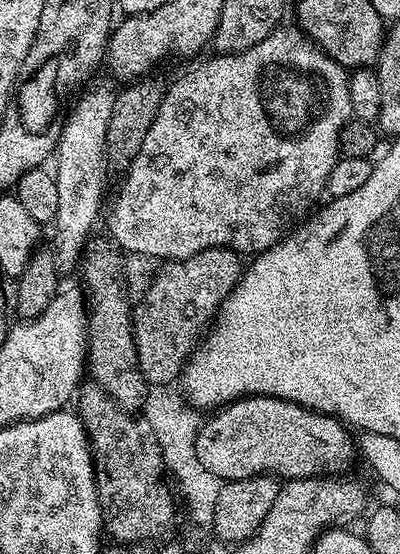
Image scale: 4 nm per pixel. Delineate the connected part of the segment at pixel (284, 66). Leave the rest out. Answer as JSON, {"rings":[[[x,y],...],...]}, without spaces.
{"rings":[[[286,27],[277,28],[265,39],[261,39],[261,43],[257,43],[253,47],[249,47],[240,53],[211,55],[208,61],[201,62],[196,69],[191,69],[188,73],[181,74],[172,85],[168,84],[166,86],[163,94],[163,102],[157,111],[157,119],[153,119],[153,127],[149,127],[149,135],[145,135],[145,143],[141,143],[141,151],[131,160],[130,166],[125,173],[127,178],[124,179],[123,186],[120,187],[119,194],[116,195],[115,202],[111,205],[111,218],[107,221],[108,227],[111,228],[111,234],[109,234],[110,240],[114,242],[124,254],[130,255],[130,253],[140,253],[143,257],[163,257],[162,260],[164,262],[184,261],[206,249],[234,249],[235,252],[240,255],[246,255],[246,253],[258,255],[263,253],[269,247],[279,244],[292,229],[296,228],[296,226],[316,208],[317,202],[315,202],[315,200],[321,195],[324,196],[329,173],[333,171],[335,162],[338,161],[341,156],[339,152],[339,136],[343,128],[347,126],[347,122],[352,120],[352,117],[350,105],[350,76],[348,70],[338,65],[328,53],[324,53],[310,37],[298,27],[292,27],[292,29],[286,29]]]}

